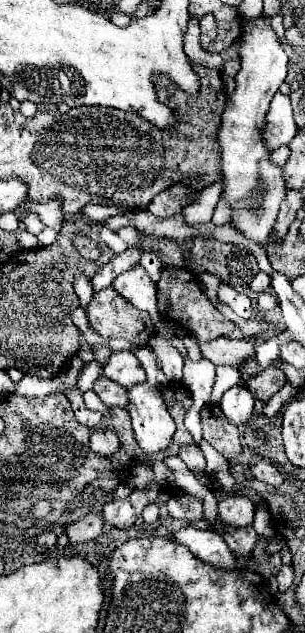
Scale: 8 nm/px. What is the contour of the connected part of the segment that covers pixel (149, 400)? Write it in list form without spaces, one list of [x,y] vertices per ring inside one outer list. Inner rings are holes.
[[[147,382],[131,386],[127,392],[131,400],[127,410],[131,414],[131,424],[139,448],[147,454],[169,448],[175,432],[175,422],[167,412],[161,392]]]

